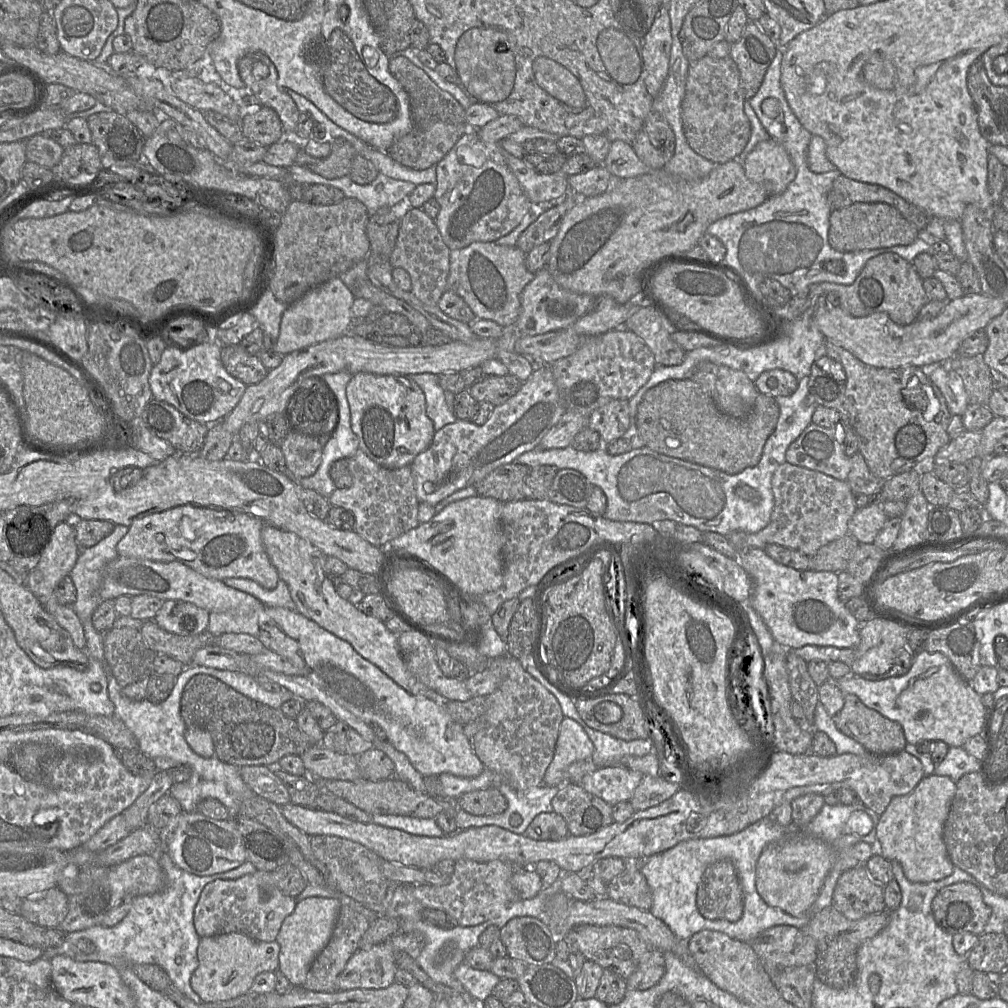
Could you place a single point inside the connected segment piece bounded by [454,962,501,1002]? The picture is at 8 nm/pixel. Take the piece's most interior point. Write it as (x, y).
(479, 984)

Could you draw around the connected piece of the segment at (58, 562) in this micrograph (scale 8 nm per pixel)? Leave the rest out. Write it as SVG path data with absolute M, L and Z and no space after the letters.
M73 521L60 522L52 531L45 547L40 553L37 566L26 576L26 586L34 594L42 607L52 615L57 623L70 635L74 645L83 650L86 647L84 628L72 606L62 605L55 598L55 589L75 566L81 548L75 538Z

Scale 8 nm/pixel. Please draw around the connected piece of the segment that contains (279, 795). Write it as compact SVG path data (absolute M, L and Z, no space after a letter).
M267 766L240 767L239 774L245 785L260 796L279 807L290 803L290 795L282 781Z

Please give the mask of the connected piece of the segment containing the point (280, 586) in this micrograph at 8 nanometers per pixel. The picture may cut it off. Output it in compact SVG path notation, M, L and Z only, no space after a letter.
M226 578L224 583L236 590L248 593L268 607L282 607L297 611L287 584L280 580L273 590L266 590L255 581L245 578Z

